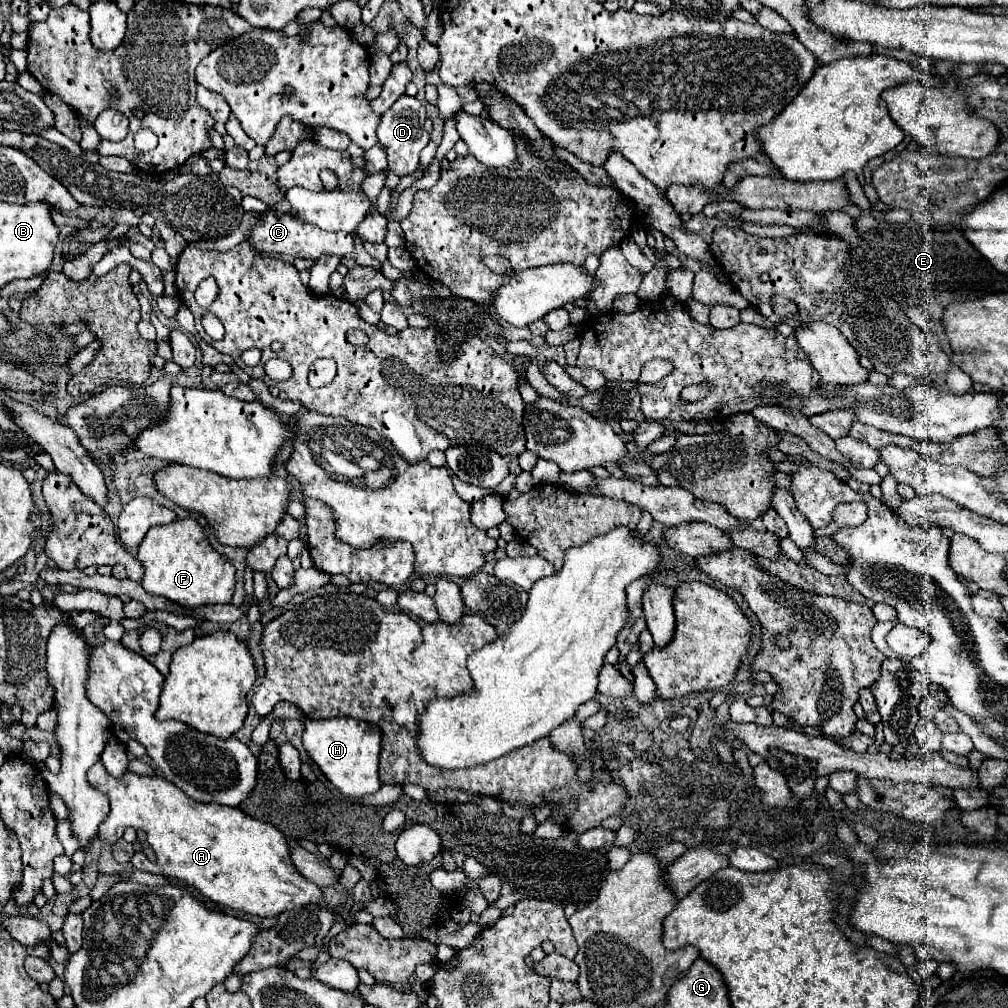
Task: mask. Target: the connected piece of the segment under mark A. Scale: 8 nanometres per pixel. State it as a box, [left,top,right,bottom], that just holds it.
[88,761,324,917]

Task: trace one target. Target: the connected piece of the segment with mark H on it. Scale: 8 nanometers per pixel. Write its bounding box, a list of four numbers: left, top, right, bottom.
[302,717,380,799]

